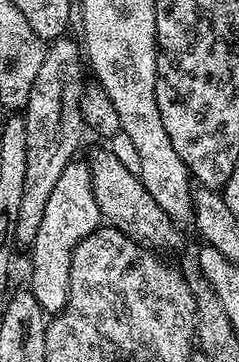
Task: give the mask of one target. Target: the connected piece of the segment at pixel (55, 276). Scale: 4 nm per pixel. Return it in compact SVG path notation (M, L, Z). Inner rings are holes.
M74 160L66 164L46 208L42 210L42 224L35 227L36 239L32 242L32 295L49 315L55 316L68 303L68 288L72 284L72 256L76 246L86 236L101 229L102 219L98 200L92 187L92 167L87 161Z

